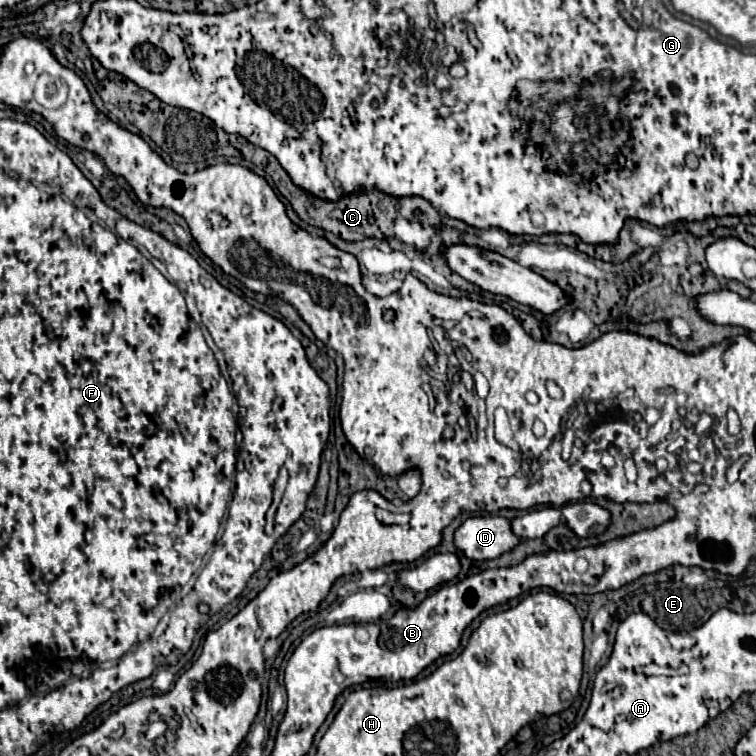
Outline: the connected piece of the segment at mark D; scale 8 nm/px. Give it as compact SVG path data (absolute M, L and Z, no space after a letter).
M468 517L454 531L456 549L468 559L496 559L518 545L518 537L510 531L504 517Z

